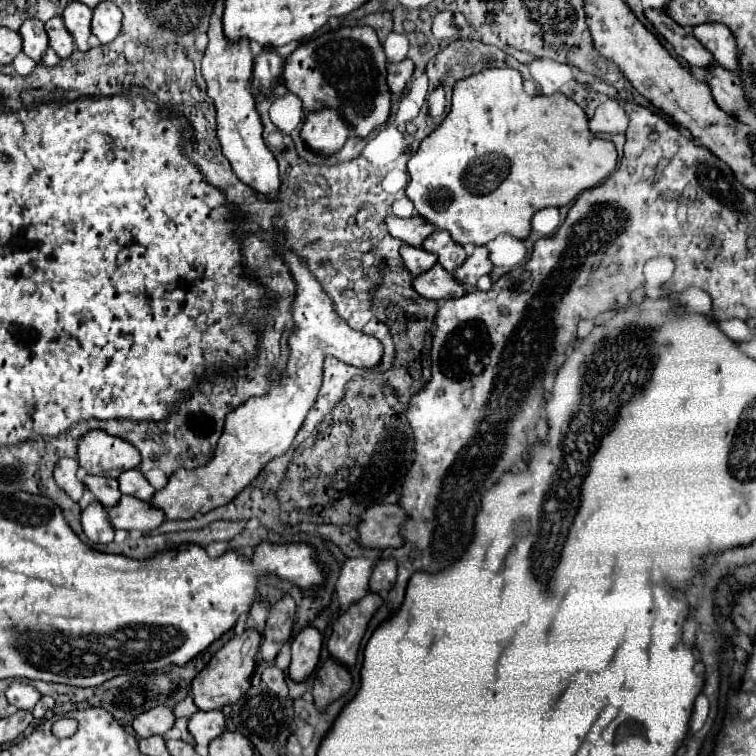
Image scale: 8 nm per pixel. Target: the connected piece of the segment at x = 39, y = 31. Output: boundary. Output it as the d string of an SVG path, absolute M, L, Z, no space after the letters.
M28 18L20 28L20 36L24 42L24 54L40 64L42 54L48 48L48 36L46 36L44 24L36 18Z

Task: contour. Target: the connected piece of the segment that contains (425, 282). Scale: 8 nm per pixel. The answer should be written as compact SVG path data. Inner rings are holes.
M440 264L430 268L426 274L416 276L412 280L414 290L428 300L440 300L440 298L460 298L464 294L464 286L454 280L450 272L446 272Z

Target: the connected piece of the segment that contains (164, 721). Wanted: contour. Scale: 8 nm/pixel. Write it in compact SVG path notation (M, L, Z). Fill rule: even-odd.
M156 706L152 710L146 710L146 712L138 714L132 722L132 728L140 738L154 736L154 734L164 734L166 730L170 730L174 726L174 718L176 716L174 716L172 708Z

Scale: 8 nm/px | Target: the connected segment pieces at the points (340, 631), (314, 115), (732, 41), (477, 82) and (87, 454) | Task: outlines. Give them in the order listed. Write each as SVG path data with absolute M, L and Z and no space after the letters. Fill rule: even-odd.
M368 592L362 600L350 604L344 614L340 614L332 624L332 636L328 640L330 656L344 666L352 668L358 656L360 640L368 628L372 614L380 608L382 596Z
M336 110L310 112L304 120L300 136L312 152L320 156L332 156L344 146L348 138L348 126L342 116L336 114Z
M698 24L694 30L694 36L706 46L716 62L720 66L726 66L728 70L740 70L740 50L736 46L736 38L724 24Z
M488 68L488 70L482 70L478 74L468 76L464 80L458 80L454 84L452 108L450 108L448 116L440 122L440 126L436 126L420 142L418 152L408 160L410 180L408 180L408 186L406 186L406 196L414 202L416 212L422 218L426 218L426 222L432 222L440 230L448 230L450 236L452 236L452 240L456 244L460 244L460 246L466 246L466 244L484 246L490 240L494 240L498 234L512 234L514 238L524 240L530 234L530 220L532 220L532 216L538 210L548 208L548 206L560 208L560 206L570 204L580 192L602 184L612 174L614 168L616 168L616 148L614 148L614 144L610 140L602 140L602 138L594 136L594 132L590 132L590 128L588 128L588 116L586 116L586 112L574 100L566 98L562 92L552 94L552 96L542 96L542 94L528 96L522 90L522 78L520 78L520 72L518 70L512 70L512 68Z
M88 430L82 438L78 438L78 464L86 474L118 478L124 470L136 468L140 464L140 452L130 442L118 436L102 430Z

